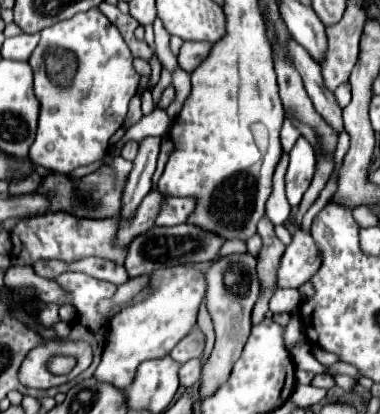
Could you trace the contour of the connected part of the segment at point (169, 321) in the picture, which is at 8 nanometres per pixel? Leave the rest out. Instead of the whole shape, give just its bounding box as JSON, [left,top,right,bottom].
[93,266,205,390]

